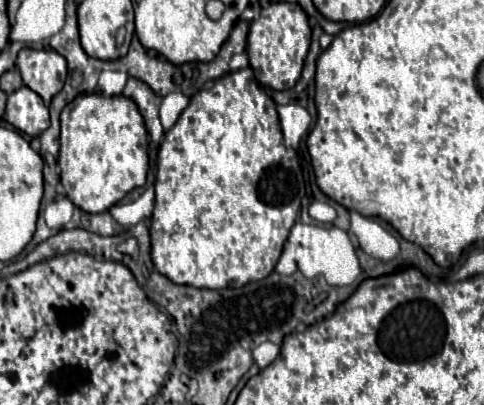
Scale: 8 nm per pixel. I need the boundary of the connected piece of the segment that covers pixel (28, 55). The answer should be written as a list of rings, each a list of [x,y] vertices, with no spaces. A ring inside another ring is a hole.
[[[23,48],[17,56],[17,68],[25,86],[37,92],[45,104],[63,88],[61,72],[65,72],[67,62],[55,50],[33,50]]]

